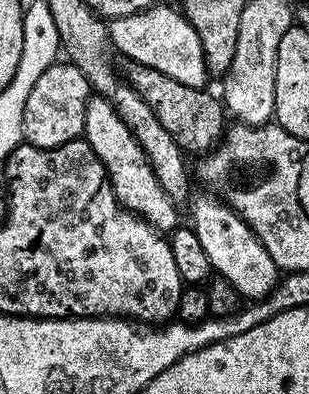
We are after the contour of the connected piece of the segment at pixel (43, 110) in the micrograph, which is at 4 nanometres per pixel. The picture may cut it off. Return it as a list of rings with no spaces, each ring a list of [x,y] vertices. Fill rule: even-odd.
[[[62,60],[55,62],[41,74],[40,80],[36,80],[36,84],[32,84],[32,92],[28,92],[28,104],[24,104],[24,120],[22,121],[23,139],[32,143],[36,148],[56,148],[79,137],[86,129],[86,103],[90,101],[91,97],[90,85],[80,72],[80,68]]]

